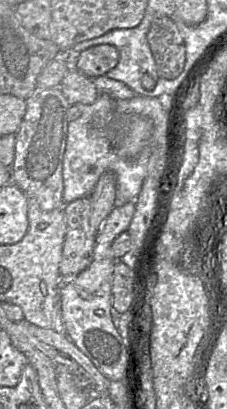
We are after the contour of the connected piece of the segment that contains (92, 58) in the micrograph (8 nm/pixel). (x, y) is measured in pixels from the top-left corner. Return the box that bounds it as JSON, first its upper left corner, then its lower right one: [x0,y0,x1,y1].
[77,44,119,79]

